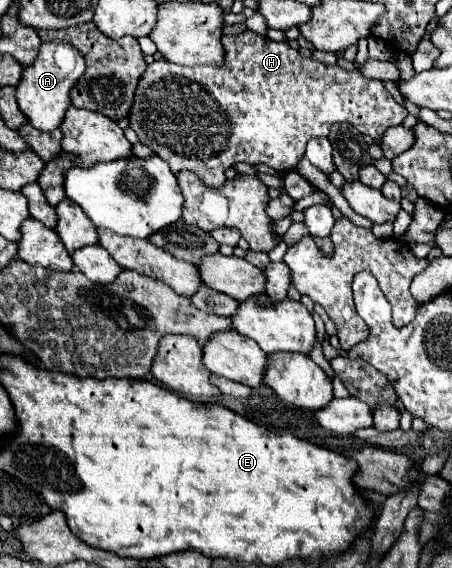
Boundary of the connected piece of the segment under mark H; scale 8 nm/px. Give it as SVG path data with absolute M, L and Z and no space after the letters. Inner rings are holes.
M244 30L242 34L236 34L236 36L222 36L222 44L224 44L224 64L222 66L176 66L172 62L166 62L166 60L158 60L158 62L152 62L144 76L140 78L140 84L136 88L136 96L134 96L134 104L130 108L130 114L128 114L128 122L130 122L130 128L136 132L138 140L146 146L150 146L150 150L160 156L164 162L168 162L168 166L172 168L172 172L180 172L180 170L192 170L196 172L206 186L212 186L212 188L220 188L224 182L226 182L226 176L224 176L224 170L228 166L232 166L234 162L248 162L248 164L258 164L258 162L264 162L268 164L270 168L278 170L278 172L290 172L296 168L298 160L304 156L304 148L308 144L310 138L318 138L318 136L328 136L330 132L330 126L336 124L336 122L348 122L352 126L356 126L358 132L362 134L368 134L372 136L374 140L382 138L382 134L390 128L390 126L398 126L402 124L402 120L408 116L408 110L404 106L400 106L392 94L384 88L384 84L380 80L366 80L364 76L360 76L358 70L342 70L338 64L334 66L326 66L322 62L318 62L316 58L304 58L298 50L294 50L288 42L274 42L270 38L264 38L252 30Z

